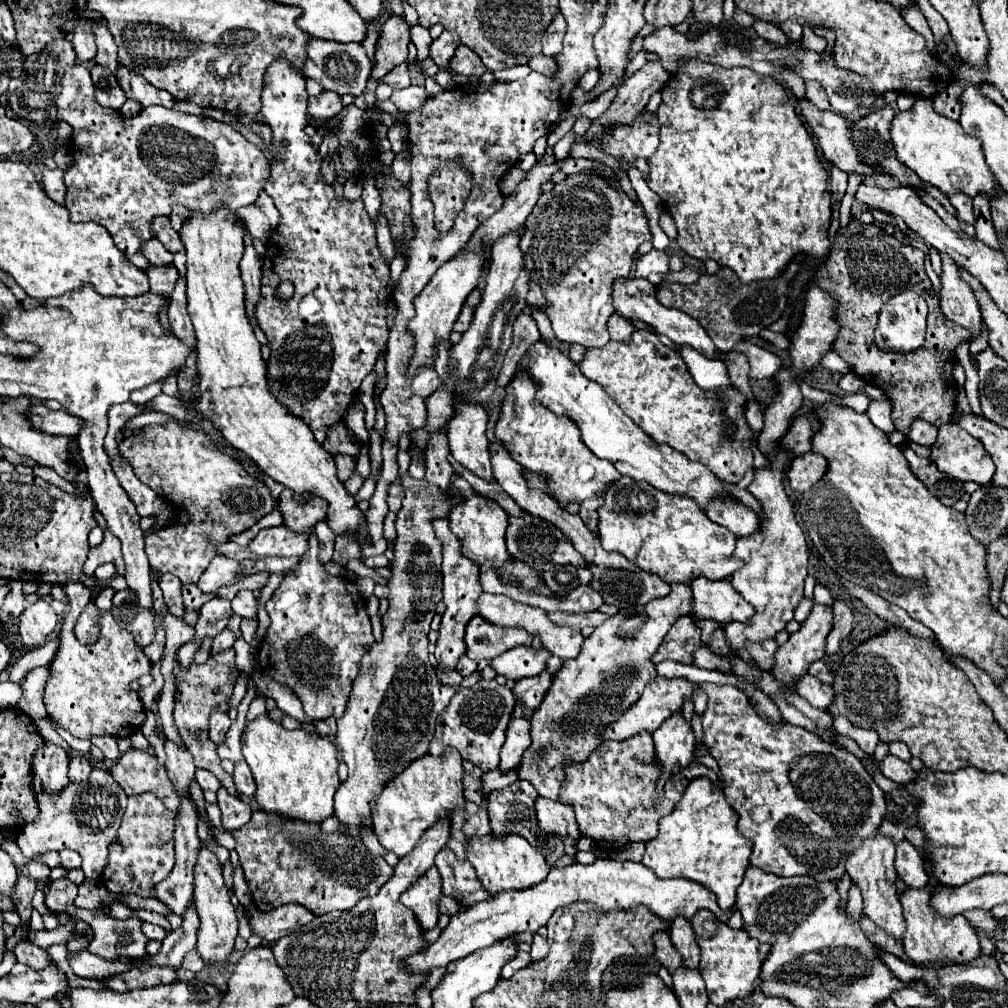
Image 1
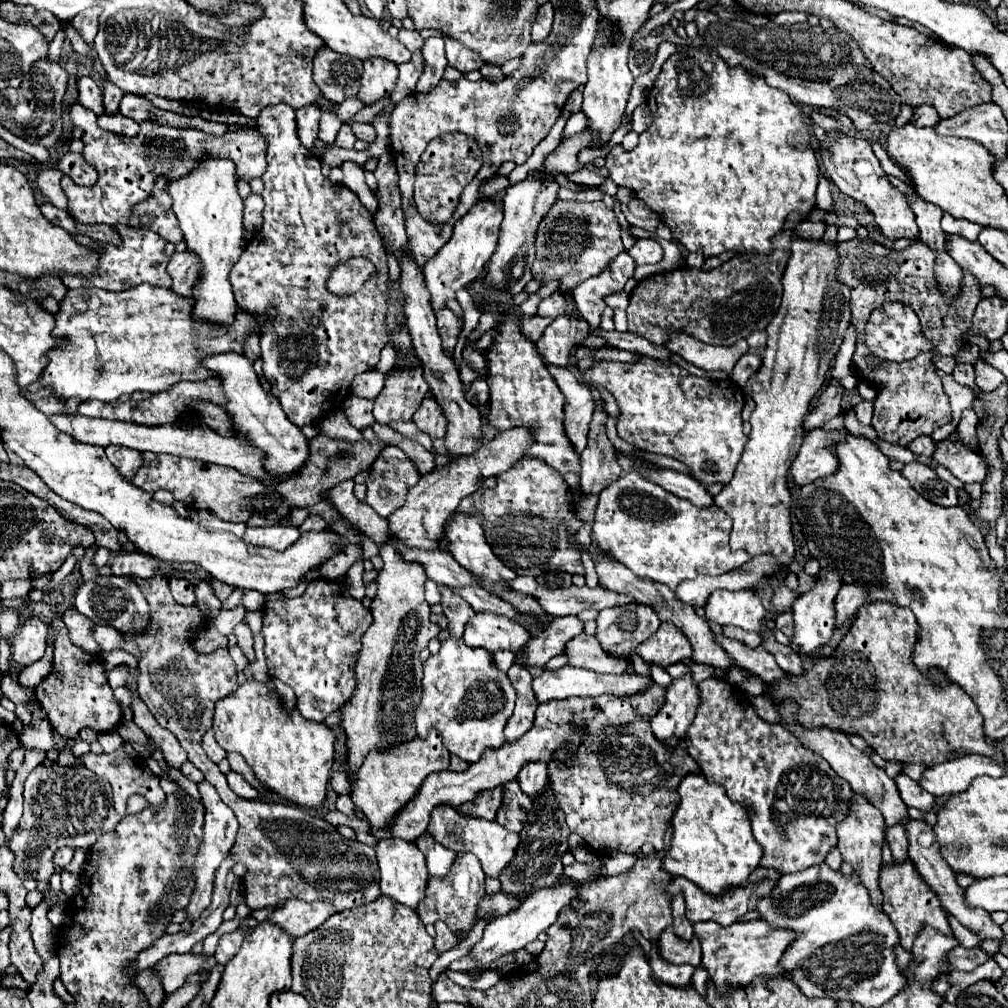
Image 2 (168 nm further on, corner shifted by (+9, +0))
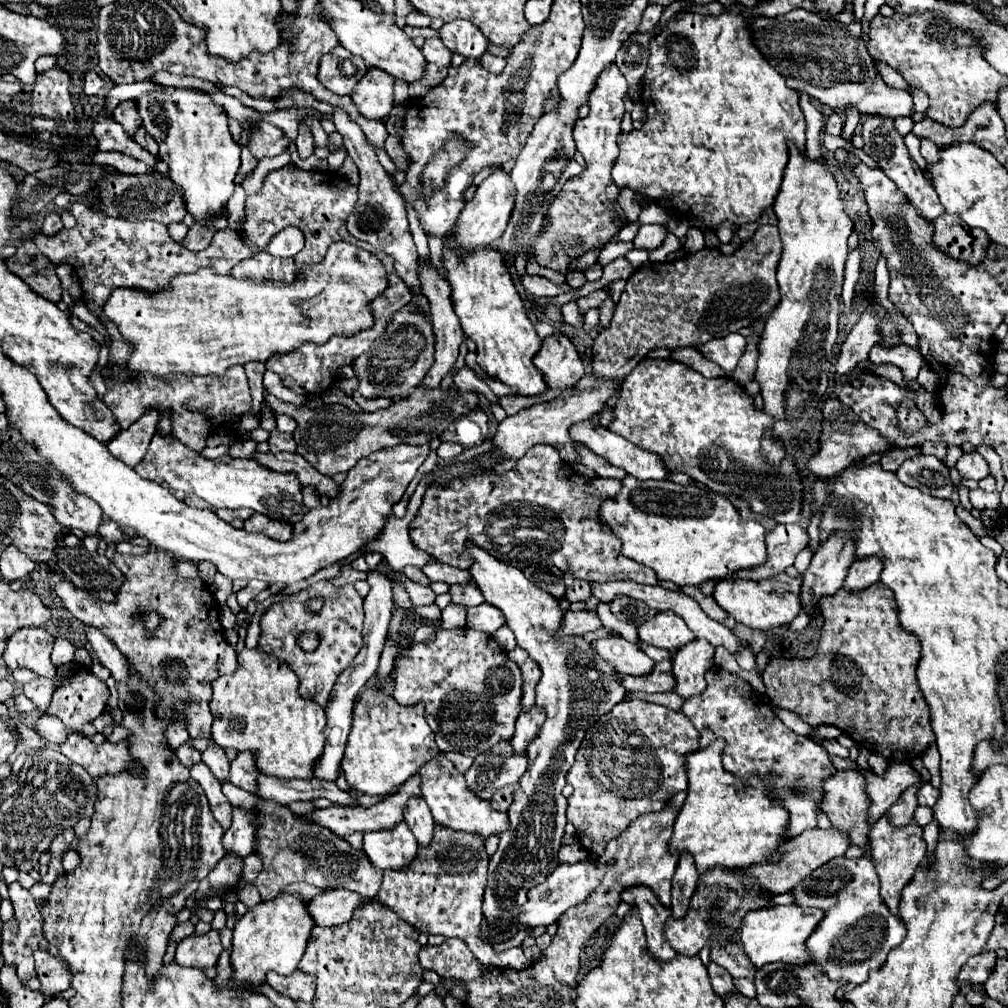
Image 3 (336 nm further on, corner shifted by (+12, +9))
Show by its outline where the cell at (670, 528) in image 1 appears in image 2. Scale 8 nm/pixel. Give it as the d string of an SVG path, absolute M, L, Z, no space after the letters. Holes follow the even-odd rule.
M625 473L599 493L591 537L639 577L675 589L681 581L695 579L699 573L723 575L748 562L745 550L731 553L729 533L731 521L719 507L697 509L691 501L661 489L639 473Z

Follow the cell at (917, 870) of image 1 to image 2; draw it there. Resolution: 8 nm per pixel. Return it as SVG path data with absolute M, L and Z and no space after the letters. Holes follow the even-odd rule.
M901 823L895 825L895 827L887 827L887 841L889 841L889 847L893 851L895 861L903 861L907 857L909 841L907 841L907 835L905 835L905 827Z

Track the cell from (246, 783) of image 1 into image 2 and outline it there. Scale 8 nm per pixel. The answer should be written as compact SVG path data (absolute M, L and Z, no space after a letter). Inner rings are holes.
M231 771L231 773L227 775L227 781L229 781L229 787L231 787L237 795L241 795L241 797L245 797L245 799L257 799L257 797L259 797L259 793L257 793L239 773Z

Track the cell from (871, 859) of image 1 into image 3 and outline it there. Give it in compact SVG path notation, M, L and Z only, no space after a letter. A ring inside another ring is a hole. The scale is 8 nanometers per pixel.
M856 770L836 772L836 776L826 780L826 800L822 802L822 812L830 818L834 828L848 832L852 846L858 846L858 848L870 846L868 808L870 808L870 796L866 792L866 780L860 772L856 772Z

